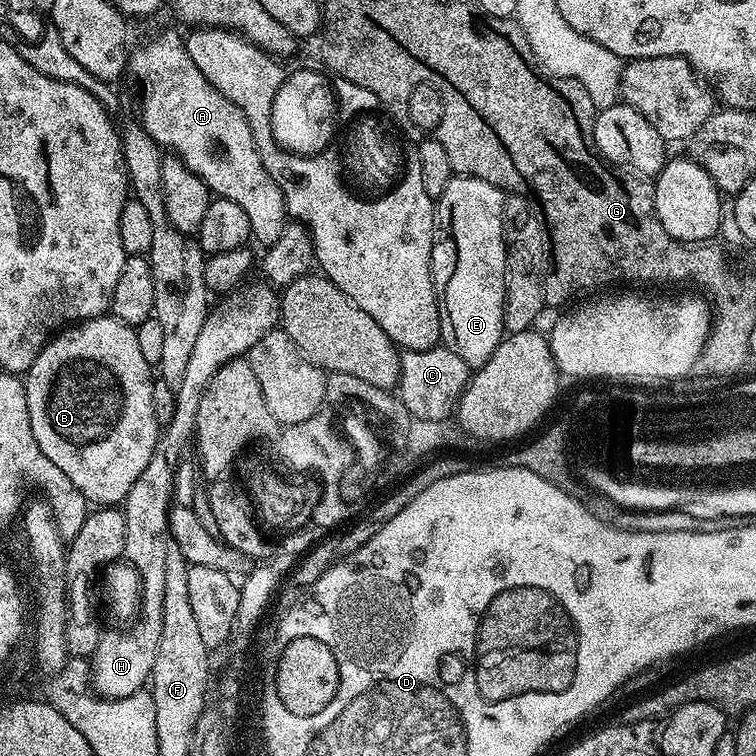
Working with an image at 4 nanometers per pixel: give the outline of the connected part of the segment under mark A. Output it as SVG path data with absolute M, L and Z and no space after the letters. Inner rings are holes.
M160 32L157 36L150 37L141 48L131 49L127 71L130 76L132 72L133 78L144 87L144 93L140 96L138 123L161 149L179 156L181 162L204 181L209 192L230 202L238 202L238 206L246 210L246 218L250 218L252 240L255 243L267 246L278 242L278 234L282 234L286 223L282 190L276 185L274 178L266 174L266 166L262 166L262 158L254 146L250 122L246 122L242 110L234 106L230 98L210 86L206 74L202 74L202 70L194 66L184 41L185 37L176 32Z

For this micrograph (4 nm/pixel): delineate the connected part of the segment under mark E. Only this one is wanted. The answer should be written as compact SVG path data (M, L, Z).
M453 174L450 182L446 182L446 190L435 197L434 207L436 210L436 236L432 239L432 283L436 286L436 301L440 307L440 338L443 347L454 350L462 362L466 362L469 369L475 370L494 354L494 350L504 339L506 333L504 330L504 276L508 273L508 248L504 245L504 198L506 192L498 186L492 186L482 178L473 176L461 176Z

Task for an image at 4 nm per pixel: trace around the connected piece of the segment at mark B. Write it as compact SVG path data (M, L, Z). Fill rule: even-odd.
M111 314L97 316L94 320L85 320L75 326L65 327L59 334L53 335L38 354L38 358L34 358L34 366L30 366L30 370L26 373L24 389L30 414L30 426L34 430L34 438L38 442L42 454L46 454L46 458L50 458L50 462L54 462L54 466L58 466L58 470L62 470L62 474L66 474L66 478L70 478L70 482L74 482L74 486L78 486L84 499L93 505L116 506L124 501L130 494L130 486L134 486L134 482L138 482L138 474L142 474L142 470L146 470L146 462L150 462L150 458L154 454L158 425L154 418L153 379L153 369L146 362L146 358L142 358L136 330L129 324L123 324Z

